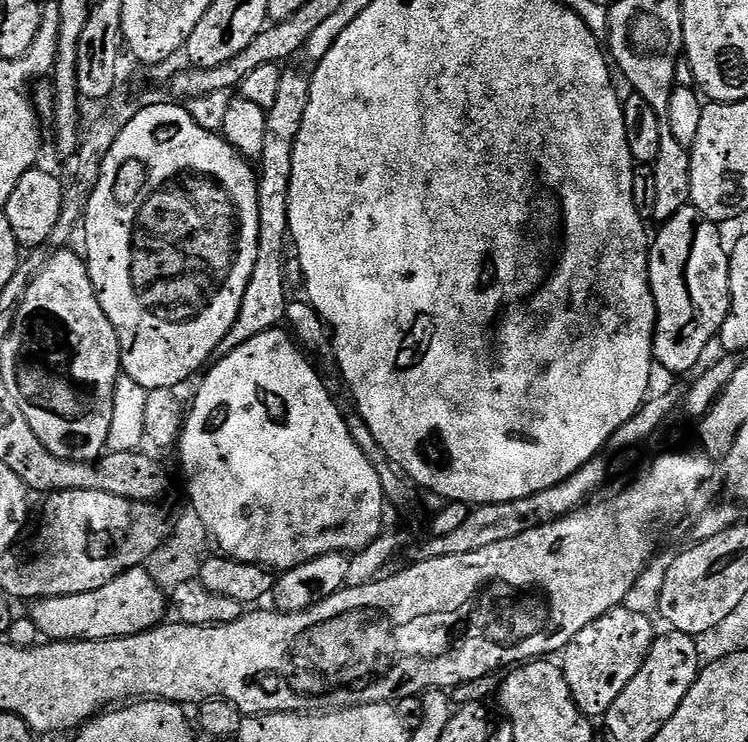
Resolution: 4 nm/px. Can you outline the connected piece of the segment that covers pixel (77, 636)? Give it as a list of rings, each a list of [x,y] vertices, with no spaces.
[[[141,566],[122,573],[118,578],[106,582],[106,586],[98,590],[69,596],[46,596],[42,600],[35,601],[31,608],[32,620],[36,623],[37,630],[44,635],[41,637],[52,642],[59,642],[62,640],[113,640],[119,636],[133,636],[148,632],[165,619],[164,611],[169,611],[170,604],[166,599],[165,590],[160,588],[147,569]]]

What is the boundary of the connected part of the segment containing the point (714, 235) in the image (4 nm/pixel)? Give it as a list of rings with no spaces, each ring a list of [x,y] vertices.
[[[691,206],[678,210],[678,214],[674,214],[674,218],[663,221],[659,225],[660,233],[655,233],[654,239],[651,241],[648,250],[648,285],[652,288],[652,297],[656,303],[656,332],[652,336],[652,355],[655,363],[660,364],[668,372],[688,372],[700,359],[704,356],[704,351],[720,335],[720,327],[722,322],[726,322],[728,311],[732,305],[732,295],[730,294],[730,252],[724,248],[724,240],[720,237],[721,229],[710,218],[706,218],[698,209]]]

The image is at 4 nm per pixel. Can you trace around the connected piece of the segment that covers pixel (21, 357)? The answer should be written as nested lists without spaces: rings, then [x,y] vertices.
[[[53,251],[47,257],[47,263],[30,282],[25,298],[19,304],[13,328],[2,349],[7,379],[20,399],[22,414],[26,414],[30,430],[38,434],[42,446],[63,460],[91,464],[99,461],[108,447],[115,386],[122,375],[120,343],[110,318],[98,302],[85,257],[72,251]]]

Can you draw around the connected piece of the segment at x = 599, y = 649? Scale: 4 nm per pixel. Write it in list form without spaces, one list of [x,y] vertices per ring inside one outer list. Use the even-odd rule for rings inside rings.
[[[629,606],[610,610],[602,618],[590,622],[586,630],[578,630],[572,643],[562,653],[564,677],[570,686],[574,702],[589,718],[602,718],[614,706],[614,698],[630,686],[630,680],[648,657],[656,641],[658,629],[644,612],[635,612]]]

